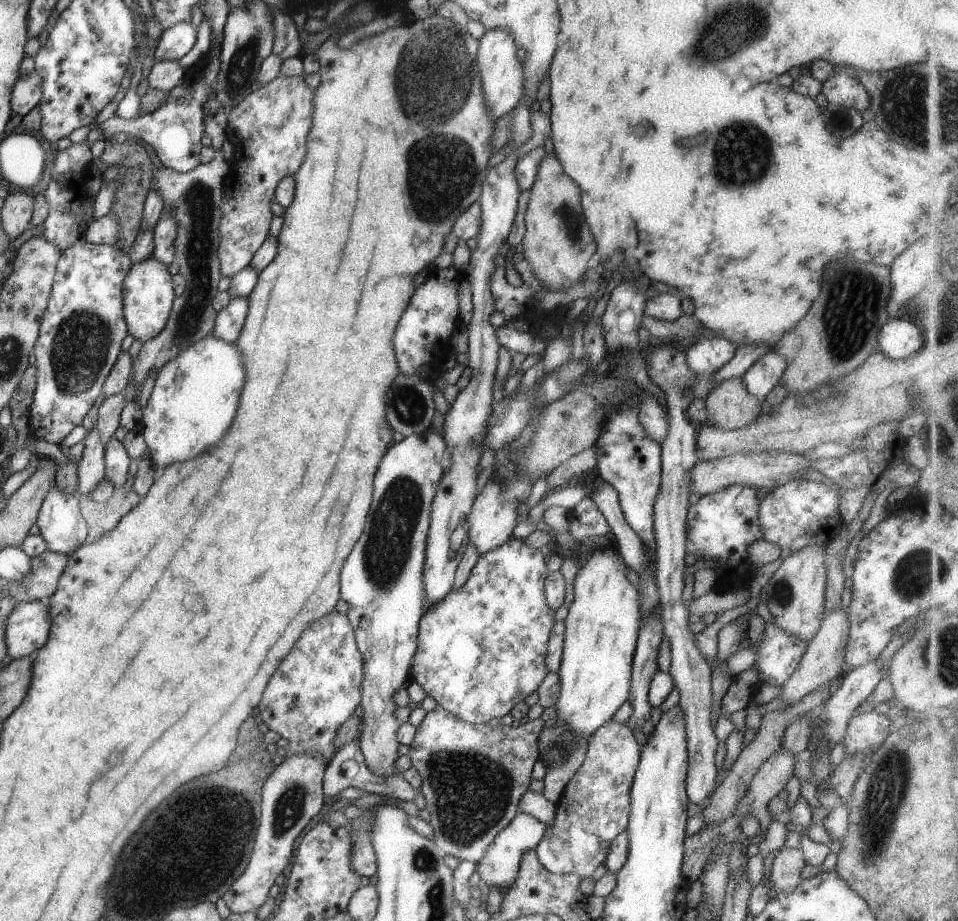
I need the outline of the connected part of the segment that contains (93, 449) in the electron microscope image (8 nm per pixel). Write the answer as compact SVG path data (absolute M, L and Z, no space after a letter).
M91 428L83 438L83 450L77 460L77 490L79 494L88 496L104 478L104 444L99 438L99 432Z

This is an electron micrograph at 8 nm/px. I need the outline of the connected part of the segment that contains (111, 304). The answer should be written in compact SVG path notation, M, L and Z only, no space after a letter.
M77 240L61 251L55 267L51 292L45 312L39 322L38 338L34 344L35 388L30 404L29 428L41 442L58 446L61 440L82 422L103 381L120 353L121 340L128 334L123 316L123 278L132 262L126 252L111 245L96 245Z

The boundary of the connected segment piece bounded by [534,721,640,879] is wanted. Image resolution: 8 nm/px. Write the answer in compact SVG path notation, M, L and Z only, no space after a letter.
M607 721L597 727L586 742L586 753L581 765L565 785L558 802L555 816L545 825L545 834L535 846L535 854L547 872L563 875L575 874L583 879L601 864L608 853L610 842L625 830L630 811L629 789L639 760L640 746L635 742L633 733L625 724Z

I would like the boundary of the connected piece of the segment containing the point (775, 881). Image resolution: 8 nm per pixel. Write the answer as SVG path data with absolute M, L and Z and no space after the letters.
M782 847L774 856L769 872L771 887L776 891L791 892L801 879L801 869L803 862L803 853L801 848Z

